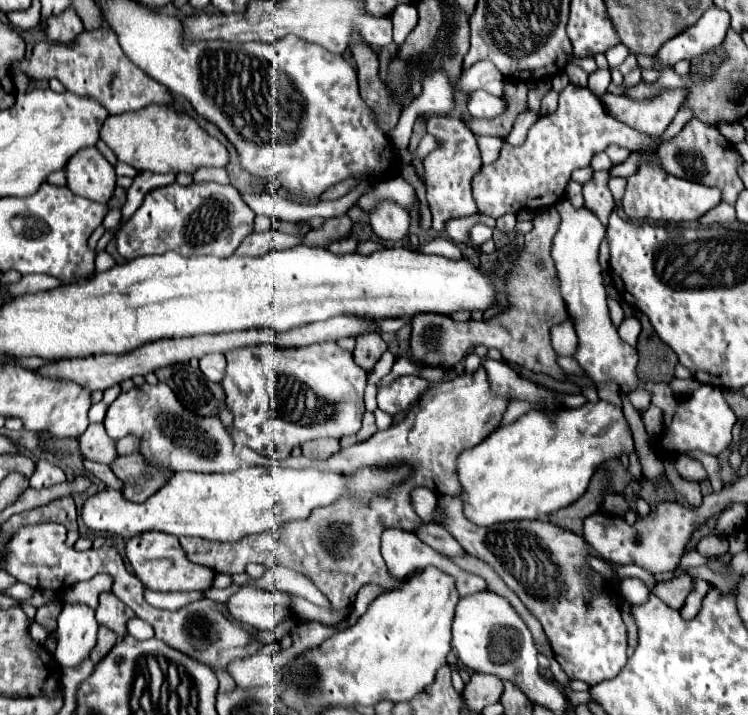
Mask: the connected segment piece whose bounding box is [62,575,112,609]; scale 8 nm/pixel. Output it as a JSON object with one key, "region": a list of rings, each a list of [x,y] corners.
{"region":[[[96,575],[90,581],[76,583],[76,585],[68,587],[68,589],[64,589],[62,599],[64,599],[64,603],[82,603],[82,605],[88,605],[88,607],[96,609],[98,607],[98,595],[102,591],[108,591],[110,583],[112,583],[112,577]]]}

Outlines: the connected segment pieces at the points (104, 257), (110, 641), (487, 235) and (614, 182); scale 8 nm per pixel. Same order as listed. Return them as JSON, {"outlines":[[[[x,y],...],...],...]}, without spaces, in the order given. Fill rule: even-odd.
{"outlines":[[[[106,251],[100,252],[95,259],[96,273],[101,273],[111,269],[116,265],[115,260]]],[[[100,627],[98,631],[98,645],[94,647],[90,659],[92,663],[98,663],[98,659],[104,659],[104,655],[108,655],[108,651],[116,645],[116,633],[106,629],[106,627]]],[[[476,223],[472,229],[470,229],[470,235],[468,235],[468,247],[476,247],[476,245],[482,245],[484,241],[492,239],[492,229],[484,223]]],[[[610,177],[610,181],[608,181],[608,189],[612,191],[614,199],[620,201],[622,195],[624,195],[624,189],[626,189],[626,181],[620,179],[620,177]]]]}

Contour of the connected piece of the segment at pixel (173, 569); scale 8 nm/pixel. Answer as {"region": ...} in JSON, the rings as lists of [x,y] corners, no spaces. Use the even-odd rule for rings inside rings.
{"region":[[[140,533],[136,537],[126,539],[126,557],[134,569],[134,575],[142,581],[144,589],[152,591],[204,591],[212,585],[214,571],[190,563],[178,543],[178,537],[166,535],[166,533]]]}

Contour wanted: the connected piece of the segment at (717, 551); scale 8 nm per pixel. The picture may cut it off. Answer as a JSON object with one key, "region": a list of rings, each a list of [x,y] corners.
{"region":[[[704,537],[700,539],[700,543],[696,545],[696,551],[704,557],[712,557],[712,555],[724,555],[729,549],[729,542],[727,538],[714,537]]]}

